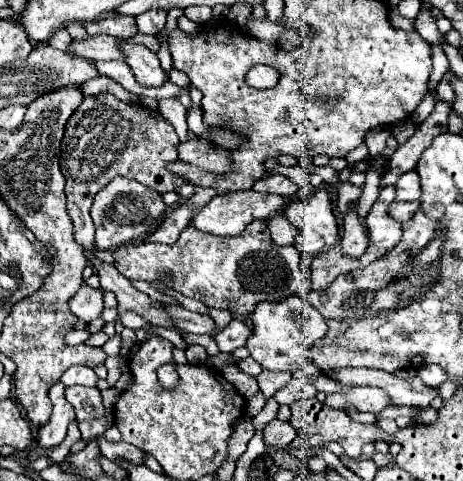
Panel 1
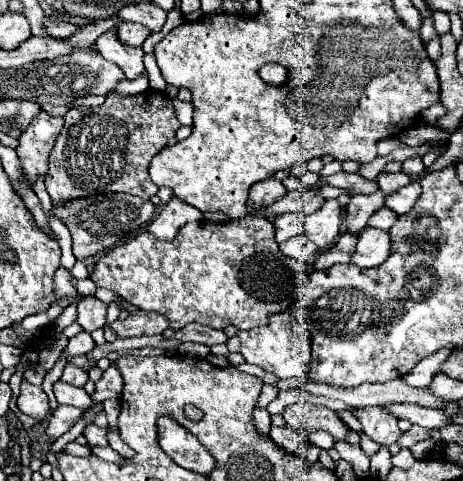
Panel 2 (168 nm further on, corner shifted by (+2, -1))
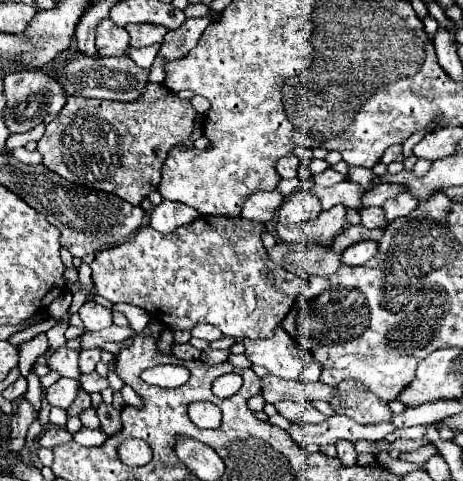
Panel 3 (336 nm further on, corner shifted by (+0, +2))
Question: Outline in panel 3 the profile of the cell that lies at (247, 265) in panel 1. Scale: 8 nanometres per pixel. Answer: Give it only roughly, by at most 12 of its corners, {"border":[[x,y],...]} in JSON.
{"border":[[264,223],[142,227],[92,261],[98,295],[168,329],[272,337],[306,281]]}

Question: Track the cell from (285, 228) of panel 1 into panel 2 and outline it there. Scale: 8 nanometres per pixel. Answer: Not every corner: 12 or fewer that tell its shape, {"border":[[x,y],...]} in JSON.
{"border":[[300,212],[280,214],[274,220],[276,242],[298,236],[304,226]]}

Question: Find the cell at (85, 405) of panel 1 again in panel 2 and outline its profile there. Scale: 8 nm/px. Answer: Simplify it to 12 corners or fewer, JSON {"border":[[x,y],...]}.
{"border":[[54,384],[58,404],[88,408],[92,398],[84,388]]}

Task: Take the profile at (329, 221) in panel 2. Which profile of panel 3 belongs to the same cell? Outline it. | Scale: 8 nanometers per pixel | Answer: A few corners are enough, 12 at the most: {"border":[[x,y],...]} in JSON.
{"border":[[344,205],[302,225],[304,241],[332,247],[346,225]]}

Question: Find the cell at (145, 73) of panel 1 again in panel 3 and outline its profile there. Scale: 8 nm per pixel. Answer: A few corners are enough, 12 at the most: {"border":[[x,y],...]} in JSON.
{"border":[[102,21],[96,29],[100,57],[126,57],[124,27]]}

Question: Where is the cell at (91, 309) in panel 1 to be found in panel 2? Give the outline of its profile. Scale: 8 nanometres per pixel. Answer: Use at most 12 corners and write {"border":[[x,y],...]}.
{"border":[[94,296],[78,304],[78,324],[86,332],[104,328],[106,304]]}

